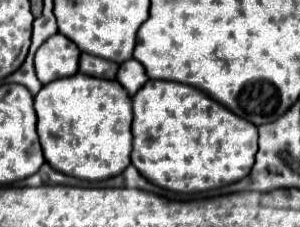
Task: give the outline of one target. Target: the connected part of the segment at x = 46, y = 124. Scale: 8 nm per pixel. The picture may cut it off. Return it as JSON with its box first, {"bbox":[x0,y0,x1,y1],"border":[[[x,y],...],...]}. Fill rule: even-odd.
{"bbox":[35,75,131,181],"border":[[[71,75],[65,79],[55,79],[35,97],[37,111],[37,133],[43,147],[45,161],[65,175],[83,179],[83,181],[103,181],[123,173],[131,165],[131,97],[125,95],[125,89],[117,81],[93,79],[91,75]]]}

